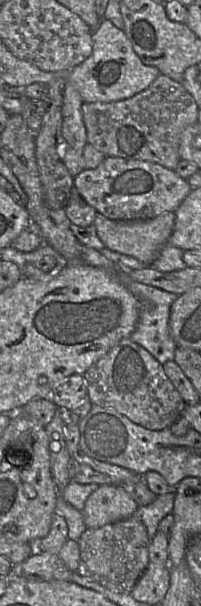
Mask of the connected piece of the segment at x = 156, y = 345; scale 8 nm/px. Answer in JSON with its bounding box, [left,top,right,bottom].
[81,247,178,364]

